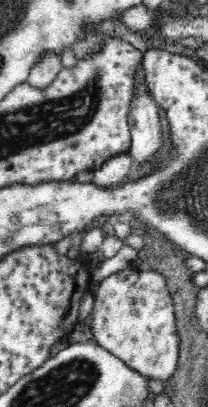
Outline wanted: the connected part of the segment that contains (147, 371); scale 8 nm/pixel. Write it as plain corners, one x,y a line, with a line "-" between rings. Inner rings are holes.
121,270
100,281
91,312
94,341
125,361
129,367
151,378
169,380
177,370
180,342
176,304
168,280
161,271

